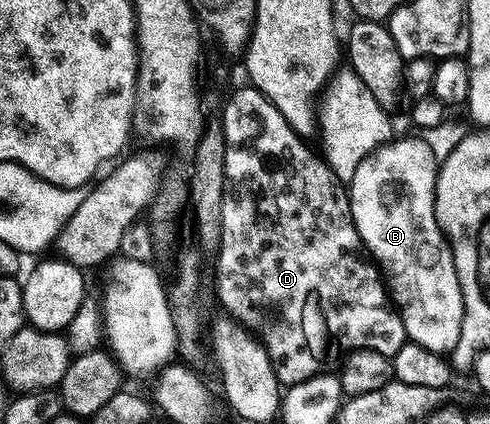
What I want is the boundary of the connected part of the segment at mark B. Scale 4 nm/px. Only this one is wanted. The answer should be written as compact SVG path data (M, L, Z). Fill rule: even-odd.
M422 137L392 140L376 148L349 183L351 215L364 247L377 263L410 341L447 356L455 349L463 293L451 246L435 215L437 161Z

